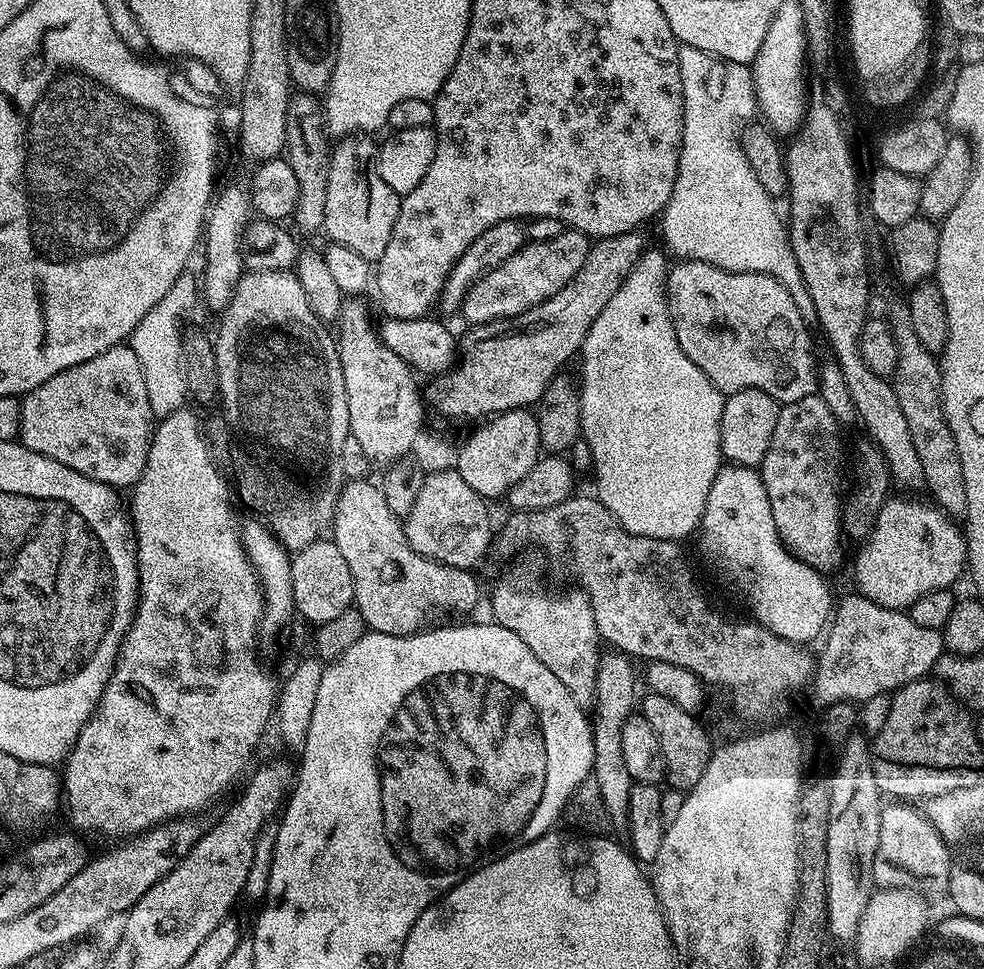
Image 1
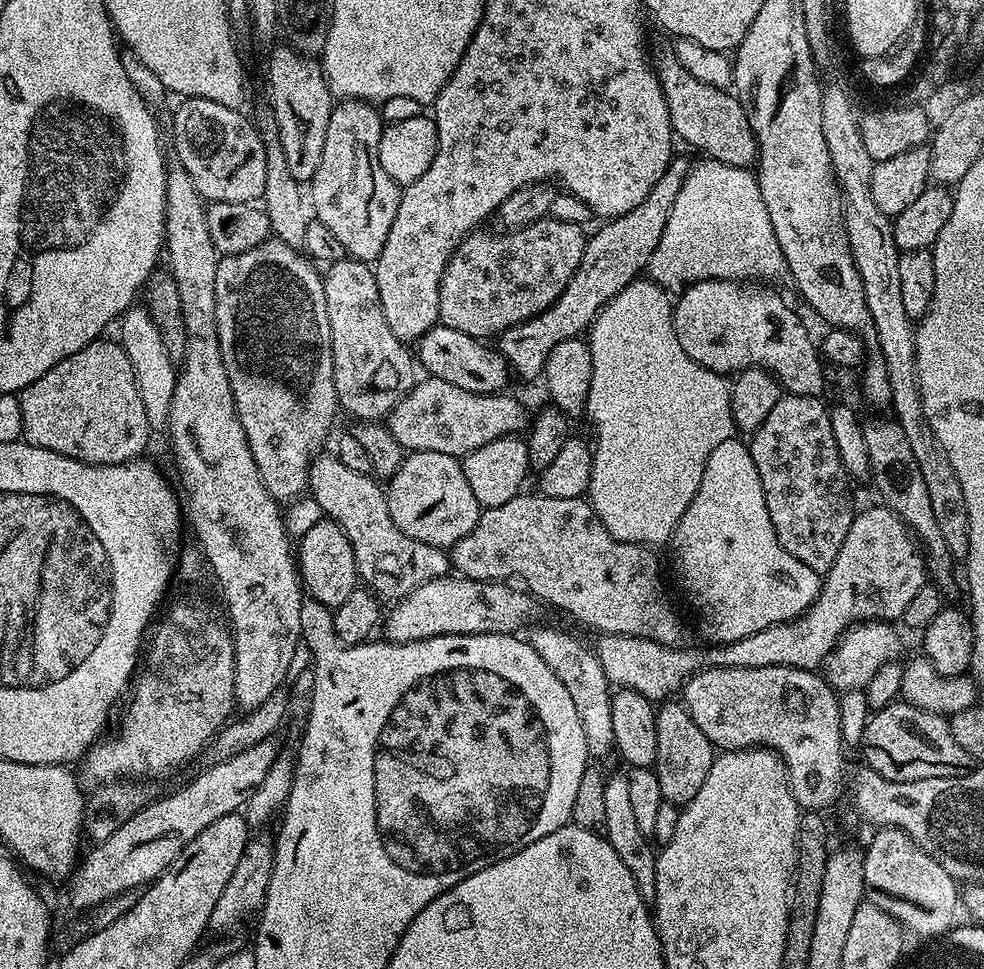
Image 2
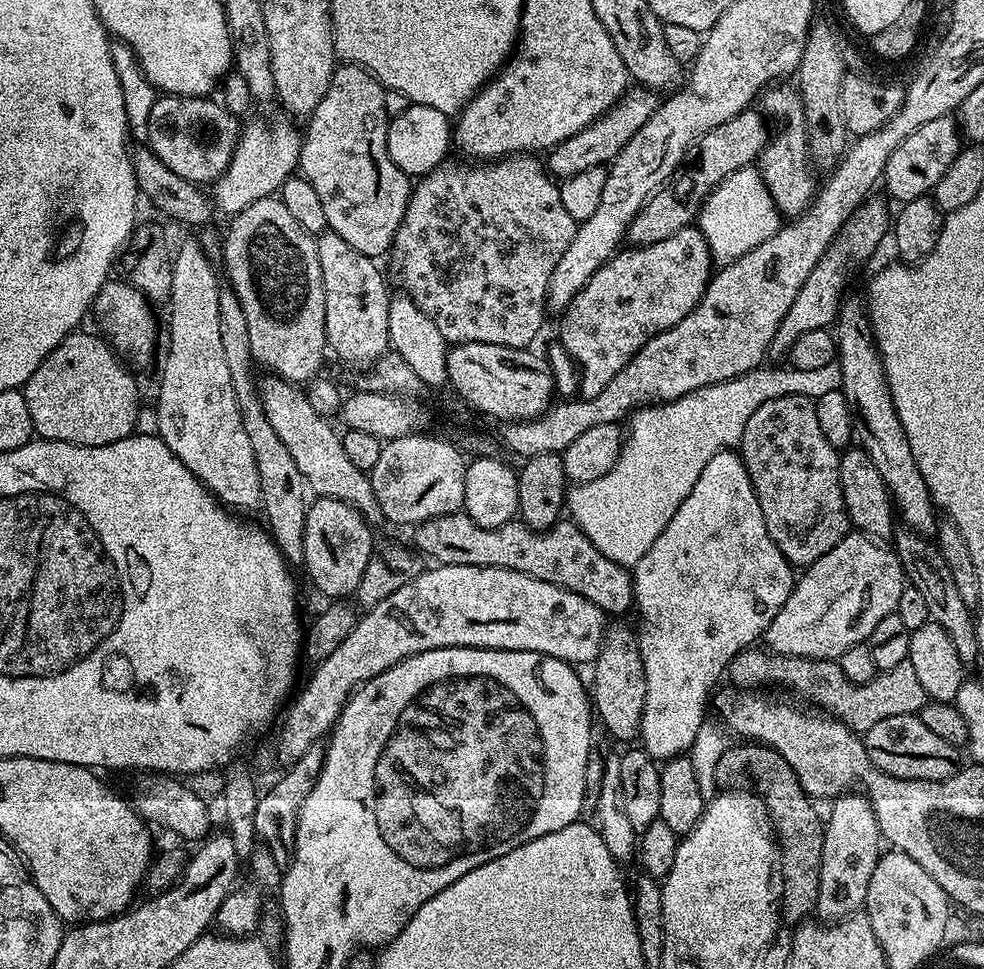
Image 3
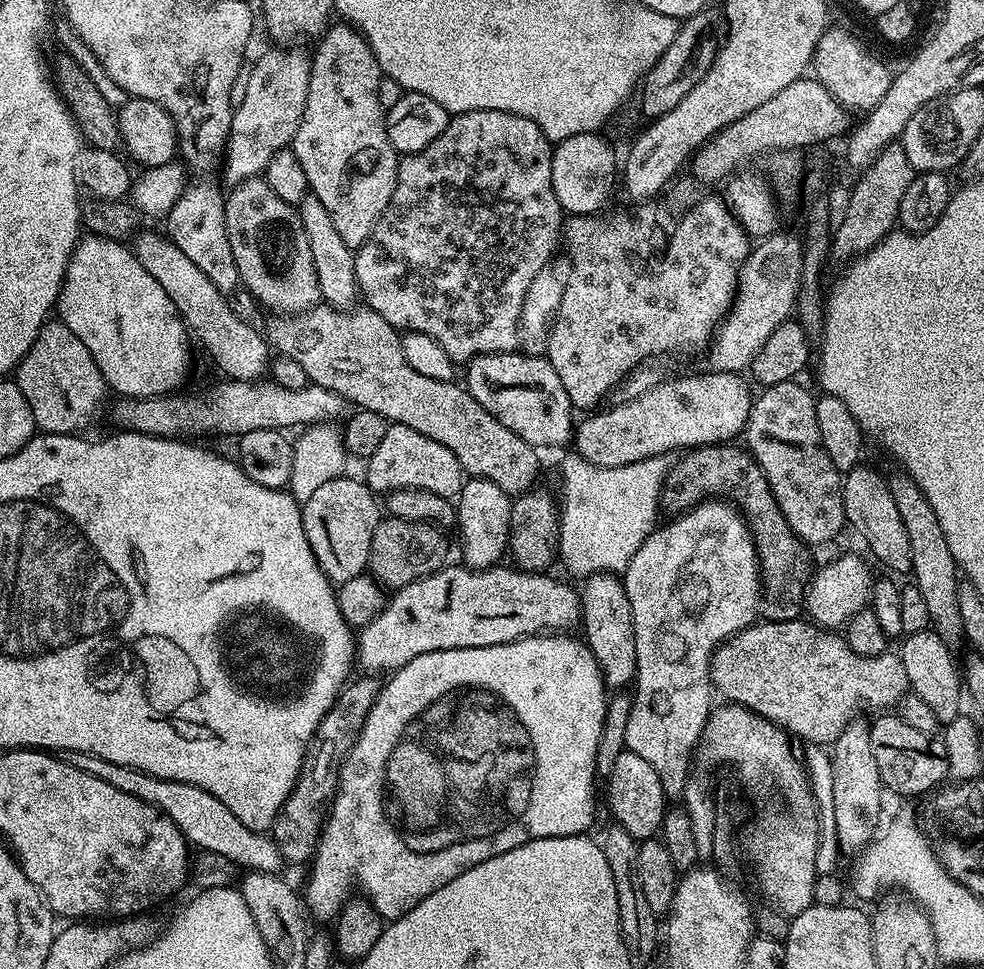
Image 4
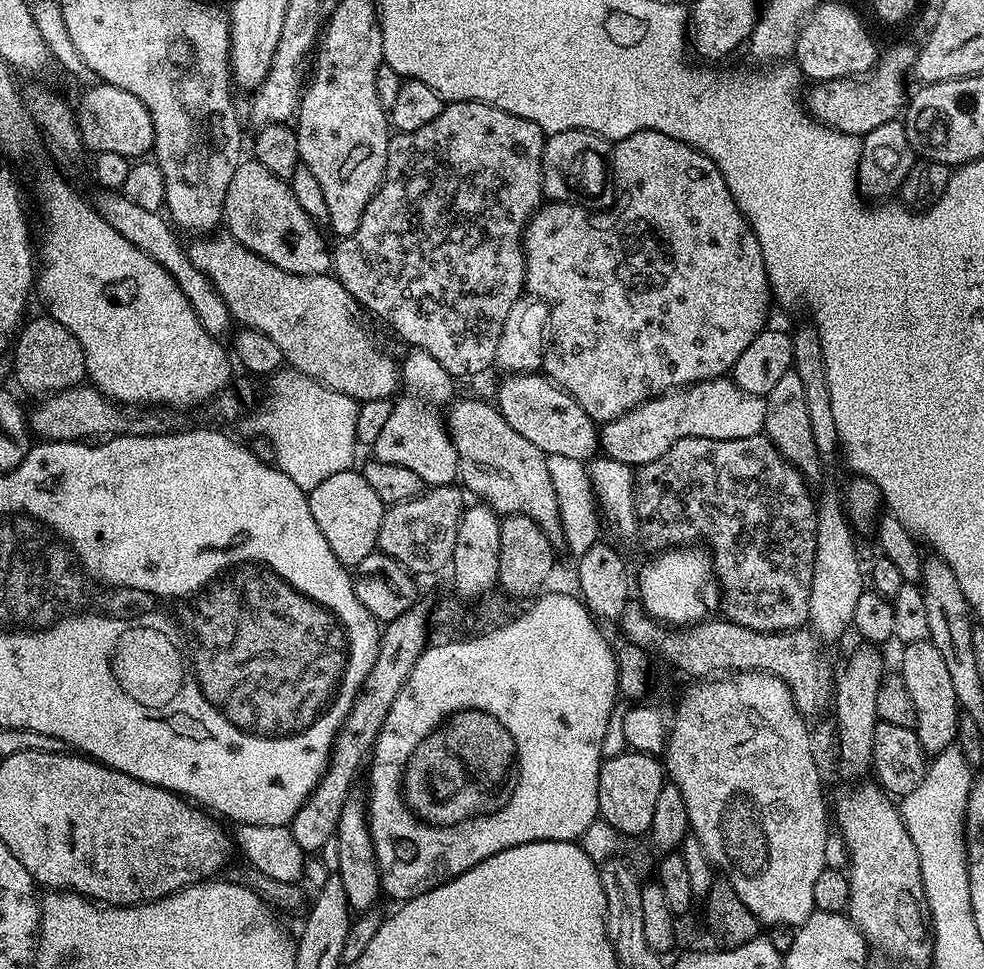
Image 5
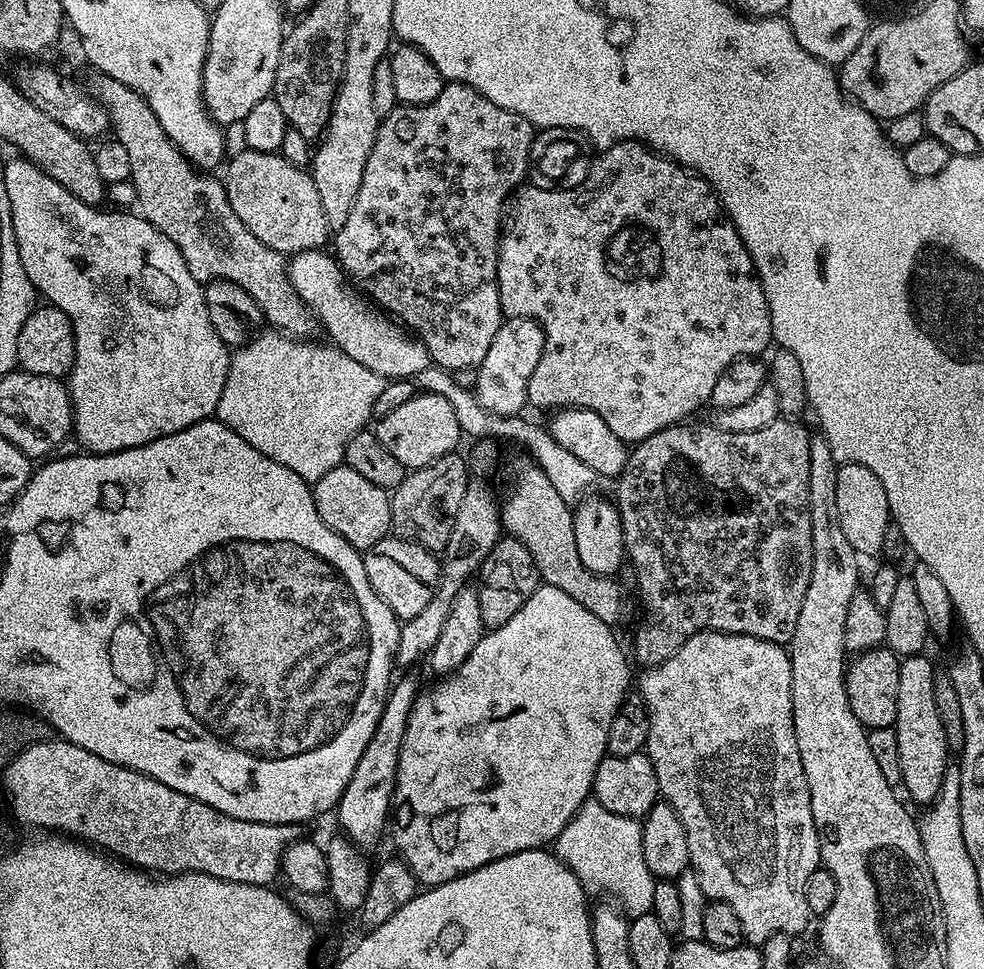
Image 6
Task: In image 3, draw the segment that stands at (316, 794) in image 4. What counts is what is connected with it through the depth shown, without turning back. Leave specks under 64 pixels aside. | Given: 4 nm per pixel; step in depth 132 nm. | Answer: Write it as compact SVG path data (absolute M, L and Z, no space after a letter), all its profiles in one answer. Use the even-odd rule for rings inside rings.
M317 742L310 746L298 762L287 765L284 772L272 784L268 793L261 795L257 802L257 809L254 811L254 826L256 835L269 850L274 858L281 865L287 865L290 853L296 846L296 819L302 810L302 802L306 802L306 794L314 790L316 779L320 777L320 771L324 765L324 753L326 751L323 743Z

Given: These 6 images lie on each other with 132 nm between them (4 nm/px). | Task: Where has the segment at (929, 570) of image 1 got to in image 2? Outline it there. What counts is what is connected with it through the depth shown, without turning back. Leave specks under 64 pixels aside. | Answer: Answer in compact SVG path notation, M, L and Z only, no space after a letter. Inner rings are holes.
M877 506L877 508L868 508L865 512L857 511L852 517L852 525L850 530L846 534L846 542L842 542L842 550L838 550L838 558L834 558L834 566L830 566L830 570L823 573L822 583L820 585L820 593L815 602L804 611L802 616L799 616L796 620L787 620L784 624L775 624L770 626L766 630L762 630L758 634L753 636L747 636L741 640L735 640L729 644L718 644L718 645L707 645L704 647L708 648L684 648L685 646L675 647L669 646L667 644L659 644L654 642L650 638L642 638L641 636L609 636L607 634L601 635L599 637L600 641L594 644L594 651L596 657L602 662L602 670L606 670L606 678L608 679L609 685L619 686L620 688L629 688L634 690L638 694L642 694L648 700L653 702L664 702L669 698L683 689L685 682L693 676L698 674L702 670L707 668L757 668L758 666L790 666L791 668L810 668L813 670L819 669L821 665L825 663L828 656L833 650L835 650L836 645L839 643L843 634L848 631L853 625L857 625L865 621L887 621L896 622L901 619L906 610L906 606L910 606L910 601L914 599L914 594L918 594L918 590L922 590L922 586L926 583L926 561L924 558L923 551L915 536L909 532L908 528L902 523L897 516L889 508L883 506Z

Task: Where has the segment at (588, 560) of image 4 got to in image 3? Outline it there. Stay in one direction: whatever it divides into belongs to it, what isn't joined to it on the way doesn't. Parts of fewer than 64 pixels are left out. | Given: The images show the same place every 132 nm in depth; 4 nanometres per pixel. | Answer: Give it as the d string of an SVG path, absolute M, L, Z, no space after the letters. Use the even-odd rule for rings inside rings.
M759 366L748 373L734 377L732 380L707 385L676 400L652 402L640 406L631 413L627 421L628 432L623 437L618 462L602 478L594 478L594 482L572 484L566 492L566 512L573 524L576 524L590 538L590 542L606 558L625 566L634 566L654 546L654 538L666 530L666 522L674 518L674 510L682 506L682 502L694 490L694 482L698 482L698 474L702 474L702 466L710 462L714 454L737 447L746 430L746 422L750 422L750 414L762 406L762 402L782 398L783 396L821 395L818 380L822 380L822 370L787 370L788 372L771 372L767 366Z

